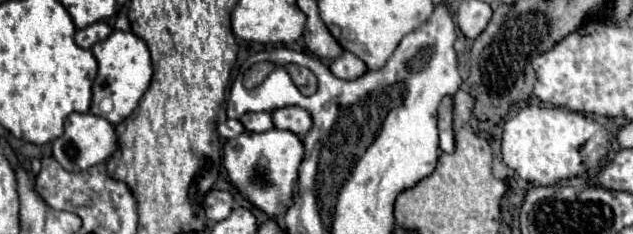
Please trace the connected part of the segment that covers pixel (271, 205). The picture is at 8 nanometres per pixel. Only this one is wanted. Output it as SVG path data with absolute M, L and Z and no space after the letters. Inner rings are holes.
M270 129L266 133L244 131L224 143L224 167L230 183L236 191L248 199L254 207L264 211L268 217L284 215L294 203L294 191L298 185L298 165L304 157L304 147L298 135L290 131Z

